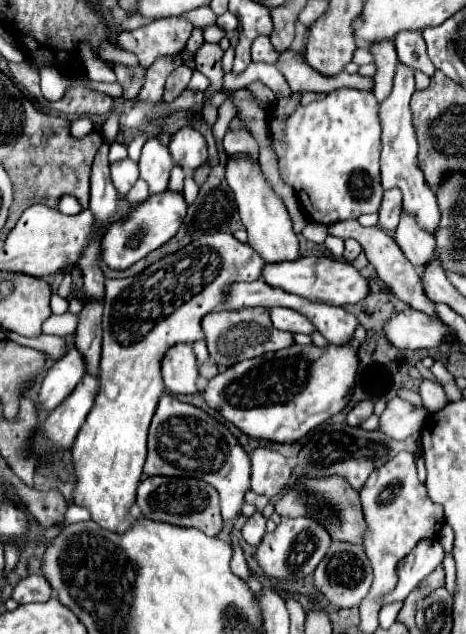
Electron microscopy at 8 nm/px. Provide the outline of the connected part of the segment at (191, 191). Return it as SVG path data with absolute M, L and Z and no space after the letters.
M186 177L184 181L183 194L185 201L188 205L191 205L198 196L199 186L195 183L192 177Z

